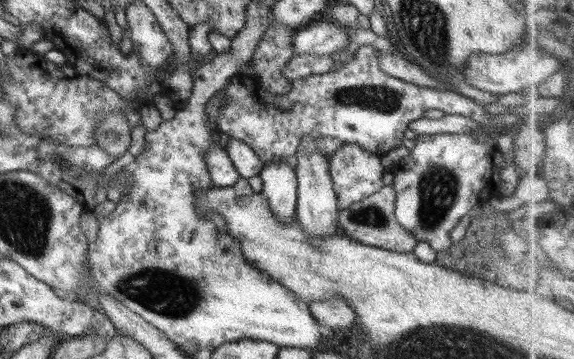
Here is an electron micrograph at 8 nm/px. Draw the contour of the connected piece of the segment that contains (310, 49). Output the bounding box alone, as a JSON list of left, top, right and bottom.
[292,20,350,55]

